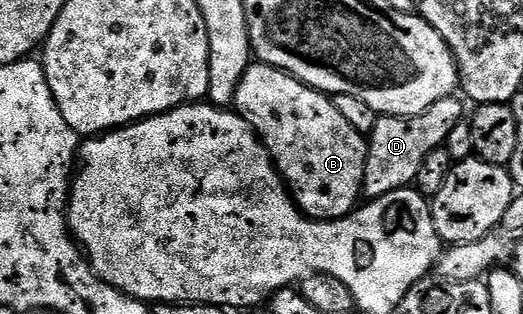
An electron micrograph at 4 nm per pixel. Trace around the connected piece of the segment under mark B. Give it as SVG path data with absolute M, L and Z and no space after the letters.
M252 64L235 92L233 109L250 124L259 141L267 147L279 177L306 217L331 222L334 218L344 218L360 205L367 163L367 138L359 134L357 128L341 116L341 112L337 112L334 101L328 95L298 82L292 74L286 74L276 66Z

